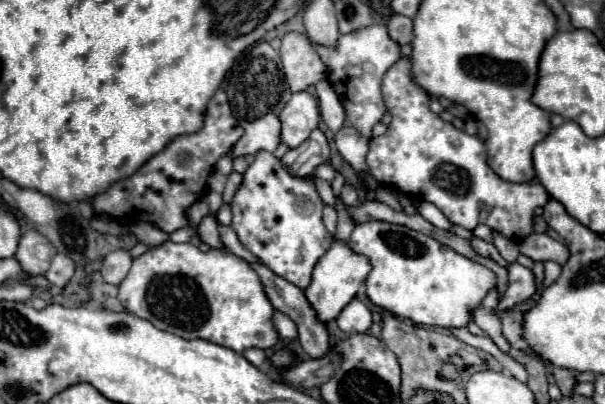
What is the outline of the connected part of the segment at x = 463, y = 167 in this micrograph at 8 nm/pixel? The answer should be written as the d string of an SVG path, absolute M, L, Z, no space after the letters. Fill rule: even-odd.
M402 57L388 69L388 73L382 79L382 95L384 95L386 107L392 115L392 123L388 125L388 131L384 135L370 139L370 149L368 149L368 157L366 157L370 173L374 175L374 179L378 183L382 183L390 189L400 189L406 195L420 195L420 199L434 203L454 225L466 227L470 231L476 225L484 223L490 229L498 229L500 233L504 233L510 239L514 237L514 241L520 241L532 233L534 209L542 207L550 199L546 189L538 181L516 185L516 183L508 183L502 177L498 177L486 163L488 161L486 145L476 135L468 135L468 133L456 129L452 123L442 121L436 113L430 111L428 93L424 89L420 89L418 85L414 85L410 79L410 59L408 57Z

